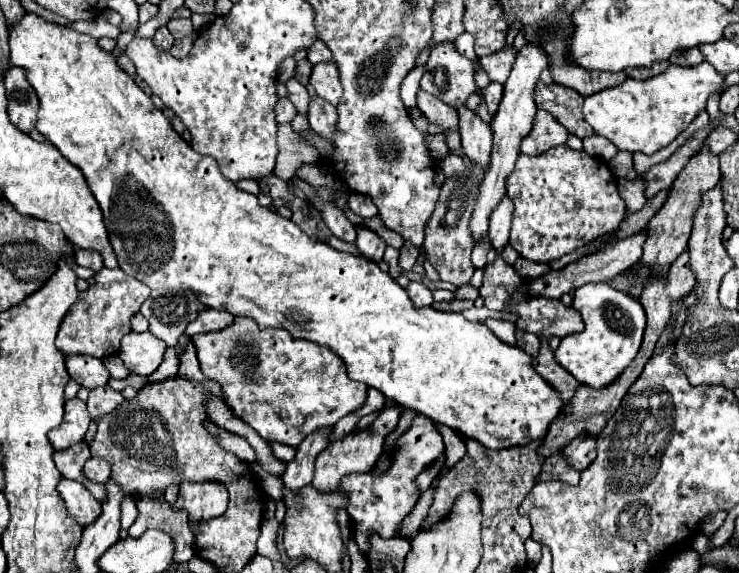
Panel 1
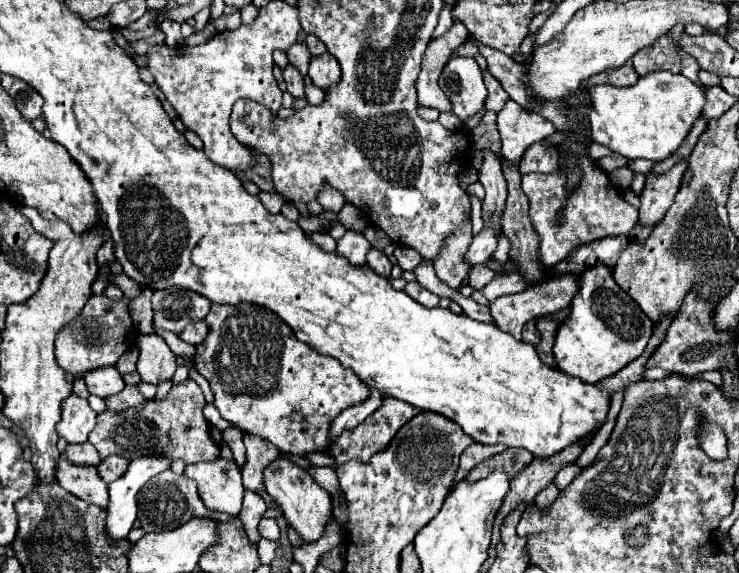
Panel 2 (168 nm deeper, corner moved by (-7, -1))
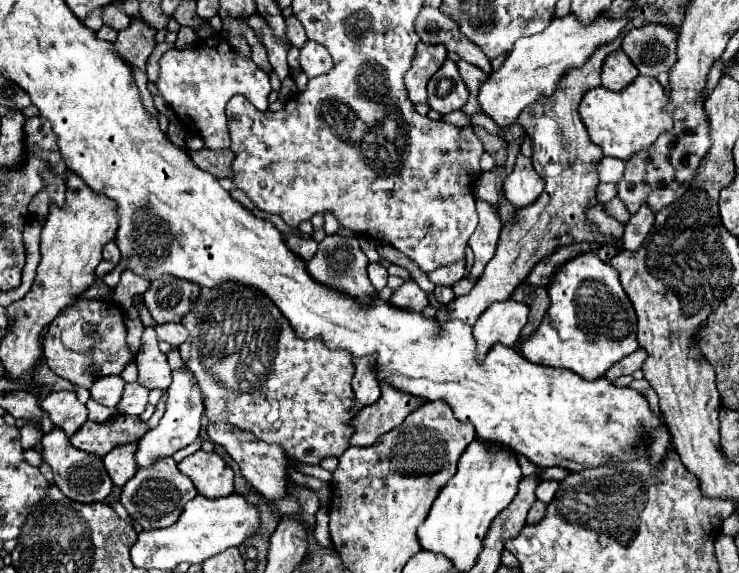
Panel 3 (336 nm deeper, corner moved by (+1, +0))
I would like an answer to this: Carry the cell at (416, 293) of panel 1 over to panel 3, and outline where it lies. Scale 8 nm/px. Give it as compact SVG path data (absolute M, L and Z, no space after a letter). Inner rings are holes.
M408 280L398 290L394 290L390 302L398 308L408 308L408 310L424 310L430 304L426 292L414 280Z

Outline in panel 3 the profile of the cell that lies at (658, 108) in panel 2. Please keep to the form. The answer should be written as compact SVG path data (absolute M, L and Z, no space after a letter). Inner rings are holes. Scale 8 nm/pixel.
M638 76L630 86L620 92L606 90L602 86L592 88L580 102L580 116L588 128L590 140L602 148L604 156L620 160L632 158L632 154L652 146L656 138L672 130L672 114L668 114L670 96L664 92L660 82L652 76Z

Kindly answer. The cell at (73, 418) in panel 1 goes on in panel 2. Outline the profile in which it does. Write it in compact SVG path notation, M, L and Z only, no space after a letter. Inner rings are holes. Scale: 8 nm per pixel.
M72 393L68 399L62 401L62 419L56 425L56 431L68 443L84 443L94 425L96 413L90 409L86 399Z

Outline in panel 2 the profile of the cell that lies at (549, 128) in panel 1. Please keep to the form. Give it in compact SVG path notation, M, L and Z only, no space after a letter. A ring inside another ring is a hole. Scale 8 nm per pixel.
M540 141L540 143L534 143L532 147L528 147L528 151L520 159L518 167L520 167L522 175L526 175L526 173L554 173L558 169L558 159L560 159L560 155L556 155L556 147Z

